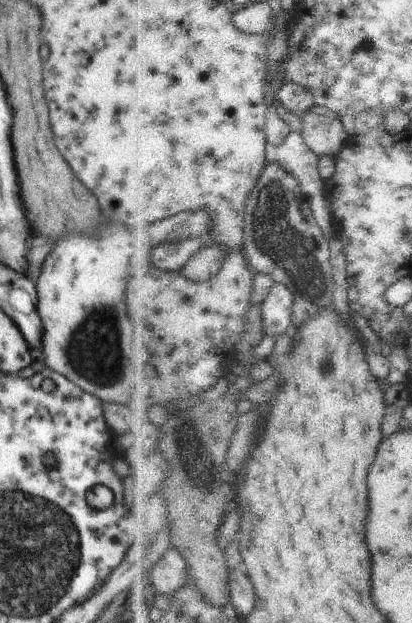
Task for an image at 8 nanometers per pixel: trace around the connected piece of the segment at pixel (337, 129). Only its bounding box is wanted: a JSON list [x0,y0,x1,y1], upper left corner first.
[302,112,350,155]

